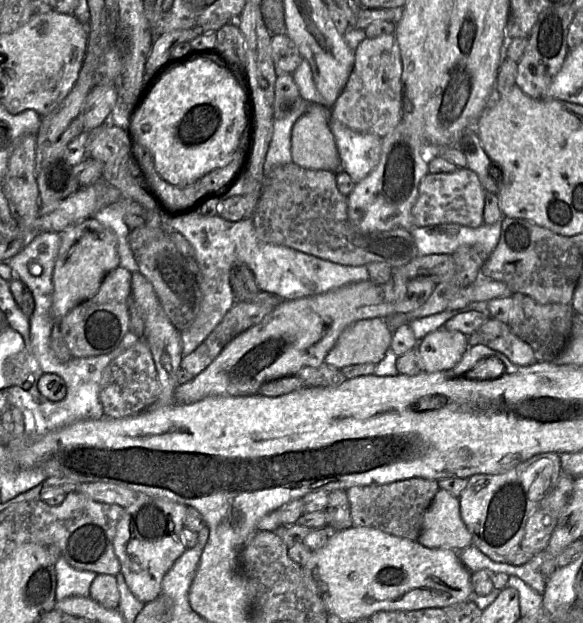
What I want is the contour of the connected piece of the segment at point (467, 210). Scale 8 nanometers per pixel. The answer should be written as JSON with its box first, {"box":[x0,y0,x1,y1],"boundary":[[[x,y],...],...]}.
{"box":[412,167,486,228],"boundary":[[[467,167],[454,172],[428,172],[420,182],[418,197],[412,208],[414,227],[455,223],[476,228],[484,224],[486,190],[477,174]]]}

